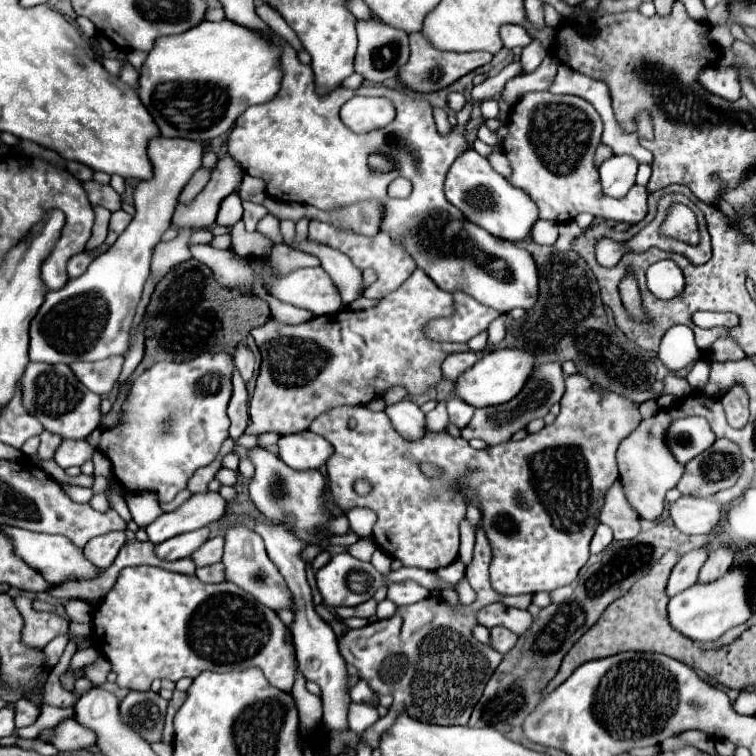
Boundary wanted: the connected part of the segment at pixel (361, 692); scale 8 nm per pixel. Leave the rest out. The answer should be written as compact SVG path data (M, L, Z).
M359 679L359 681L357 681L353 687L351 687L351 699L353 699L355 703L361 703L361 701L365 701L365 703L379 705L379 701L377 701L375 693L369 689L367 681L363 681L363 679Z

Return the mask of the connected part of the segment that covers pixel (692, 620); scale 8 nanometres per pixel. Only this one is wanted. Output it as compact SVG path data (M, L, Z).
M733 567L723 577L711 583L695 583L689 589L681 591L679 595L671 597L669 601L671 625L693 641L699 641L699 643L717 641L725 631L745 623L751 617L751 607L747 601L749 577L751 573L747 567Z

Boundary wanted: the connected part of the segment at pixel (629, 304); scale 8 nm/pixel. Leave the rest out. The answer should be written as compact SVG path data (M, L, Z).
M629 275L629 277L625 277L625 279L621 281L619 291L621 291L623 303L625 303L625 307L629 309L629 313L641 321L645 315L643 315L643 307L641 307L641 299L639 299L637 281L633 279L633 275Z

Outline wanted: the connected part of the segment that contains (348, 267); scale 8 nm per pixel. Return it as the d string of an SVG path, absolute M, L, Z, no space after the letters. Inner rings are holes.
M301 243L299 245L301 251L305 253L311 253L315 257L319 257L321 261L321 267L331 275L333 283L337 285L345 305L349 305L351 301L363 297L363 291L365 291L365 285L363 285L363 275L361 271L349 261L347 255L339 253L337 249L331 249L327 245L319 245L319 243Z

